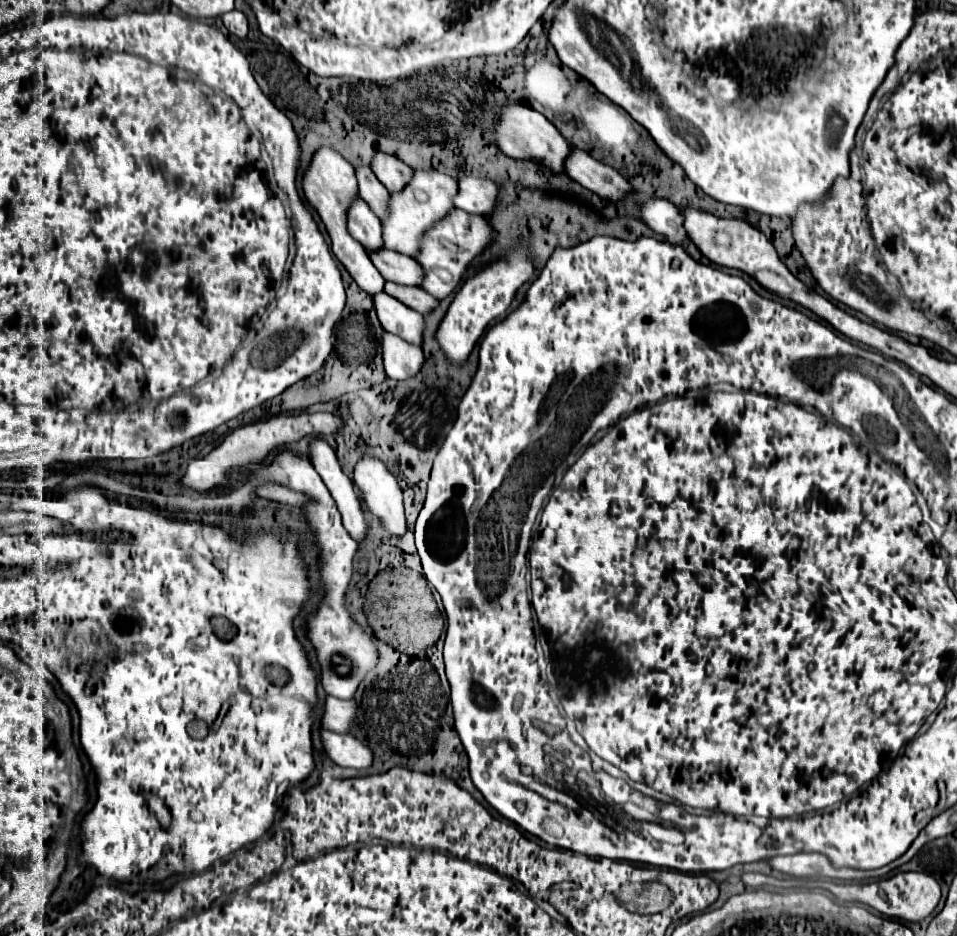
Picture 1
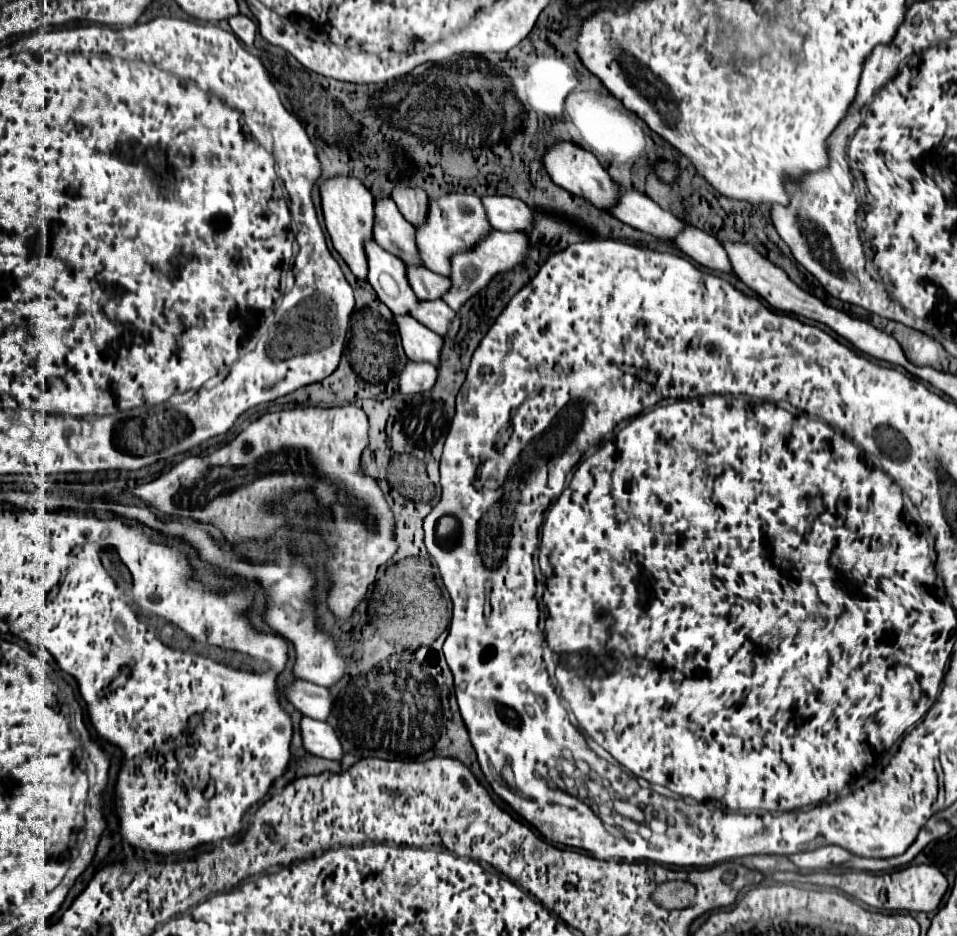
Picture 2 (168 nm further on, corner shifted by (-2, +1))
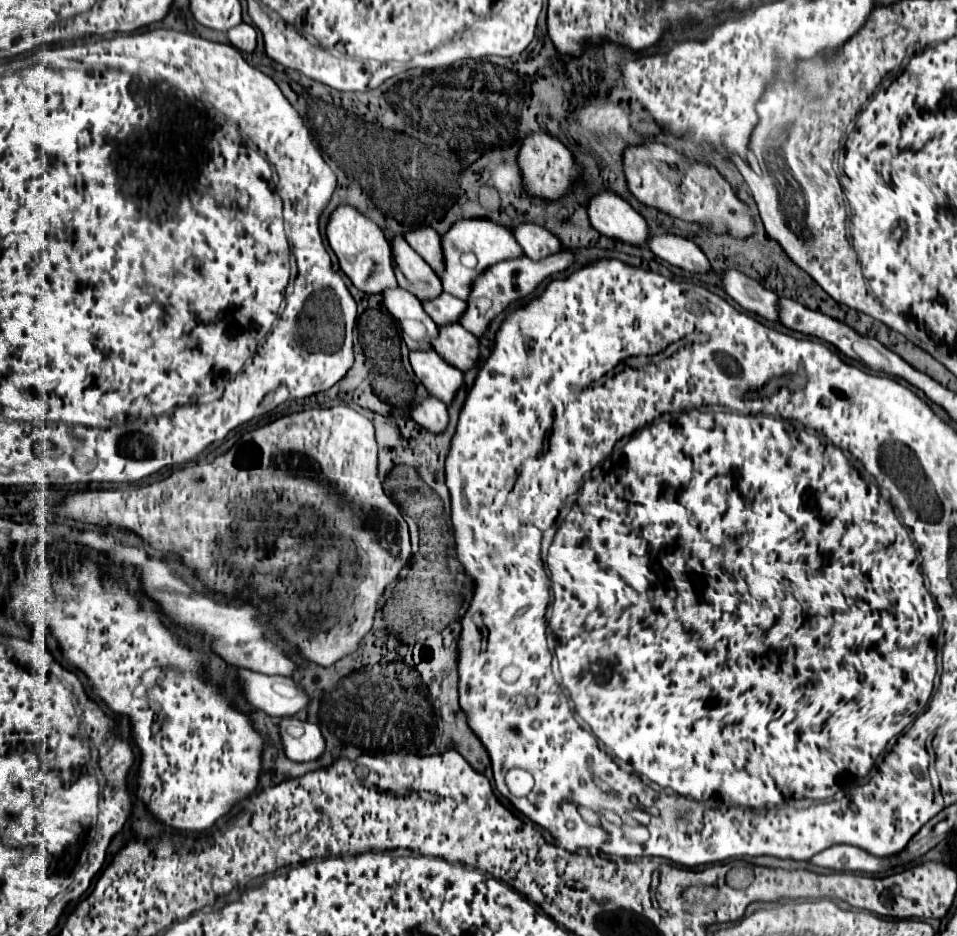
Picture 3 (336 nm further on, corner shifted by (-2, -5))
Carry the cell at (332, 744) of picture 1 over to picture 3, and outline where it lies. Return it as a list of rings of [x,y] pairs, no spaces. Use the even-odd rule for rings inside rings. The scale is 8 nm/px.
[[[282,718],[280,736],[284,752],[294,762],[312,762],[326,752],[326,740],[312,722],[302,722],[298,718]]]

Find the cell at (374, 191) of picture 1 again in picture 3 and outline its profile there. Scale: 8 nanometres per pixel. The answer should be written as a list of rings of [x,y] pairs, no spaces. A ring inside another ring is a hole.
[[[404,236],[392,240],[392,260],[398,286],[416,294],[418,300],[428,300],[440,294],[440,278],[432,268],[428,268],[428,264],[424,264],[420,254],[404,240]]]

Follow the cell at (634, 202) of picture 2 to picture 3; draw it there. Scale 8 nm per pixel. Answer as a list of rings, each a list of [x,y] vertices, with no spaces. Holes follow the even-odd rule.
[[[652,234],[646,240],[648,248],[660,256],[662,260],[670,262],[672,266],[684,268],[688,272],[708,272],[710,262],[704,256],[704,252],[688,238],[676,236],[676,234]]]

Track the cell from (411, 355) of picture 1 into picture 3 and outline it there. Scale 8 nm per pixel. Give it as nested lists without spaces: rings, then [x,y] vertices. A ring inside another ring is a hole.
[[[428,396],[426,400],[422,400],[418,406],[410,408],[410,416],[424,428],[428,428],[430,432],[438,434],[446,428],[448,424],[448,412],[446,412],[446,404],[442,400],[436,400],[434,396]]]

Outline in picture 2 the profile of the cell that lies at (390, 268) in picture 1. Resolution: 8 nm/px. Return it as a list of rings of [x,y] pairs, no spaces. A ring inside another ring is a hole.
[[[410,266],[406,272],[408,272],[408,282],[410,282],[412,290],[416,292],[418,300],[438,300],[452,286],[450,278],[444,278],[440,274],[432,274],[428,268]]]

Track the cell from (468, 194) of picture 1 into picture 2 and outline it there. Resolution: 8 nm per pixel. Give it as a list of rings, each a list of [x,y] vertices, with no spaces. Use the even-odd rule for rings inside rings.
[[[486,196],[482,200],[490,224],[496,230],[522,232],[522,234],[528,234],[532,230],[534,212],[522,200],[510,196]]]

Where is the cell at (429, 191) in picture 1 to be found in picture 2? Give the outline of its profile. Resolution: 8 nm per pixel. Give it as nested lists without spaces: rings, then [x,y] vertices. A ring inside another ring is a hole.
[[[446,194],[444,198],[430,202],[430,212],[428,212],[426,224],[416,228],[416,242],[418,242],[418,250],[424,260],[424,266],[440,276],[450,276],[452,256],[480,244],[492,230],[494,228],[490,226],[484,204],[478,196]]]

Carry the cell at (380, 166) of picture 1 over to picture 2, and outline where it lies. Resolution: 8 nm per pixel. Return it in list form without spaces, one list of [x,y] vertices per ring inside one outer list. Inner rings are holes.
[[[402,182],[396,184],[396,190],[392,194],[392,200],[396,202],[400,214],[412,224],[412,226],[422,226],[426,216],[428,216],[428,198],[424,190],[420,188],[410,188]]]

